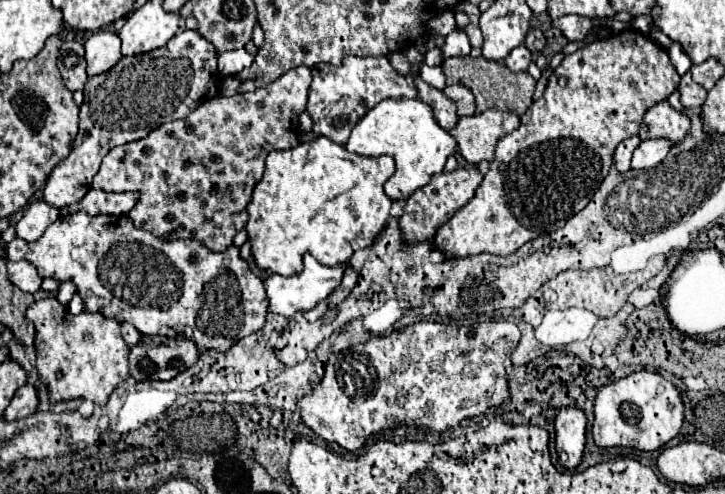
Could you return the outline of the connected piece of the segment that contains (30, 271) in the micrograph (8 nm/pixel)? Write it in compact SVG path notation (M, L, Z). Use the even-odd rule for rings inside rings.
M6 262L8 266L8 278L10 282L20 288L22 292L38 292L42 278L38 276L38 272L34 270L34 266L30 266L30 262Z

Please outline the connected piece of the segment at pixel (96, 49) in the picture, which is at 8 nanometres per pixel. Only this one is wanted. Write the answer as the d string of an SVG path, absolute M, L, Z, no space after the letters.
M98 30L88 36L86 44L86 72L88 76L104 74L122 58L120 54L120 38L112 30Z

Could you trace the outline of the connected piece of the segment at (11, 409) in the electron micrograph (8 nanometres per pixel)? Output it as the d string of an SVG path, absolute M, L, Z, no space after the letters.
M22 386L16 390L12 402L8 404L8 408L4 410L2 418L12 422L18 418L26 418L28 414L36 412L38 406L38 398L36 398L36 388L34 386Z

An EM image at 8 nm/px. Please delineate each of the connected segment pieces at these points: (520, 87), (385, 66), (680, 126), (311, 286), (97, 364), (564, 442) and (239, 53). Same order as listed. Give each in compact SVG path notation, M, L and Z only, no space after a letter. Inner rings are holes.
M456 56L456 58L446 58L442 62L442 70L446 74L446 84L462 82L464 86L470 86L470 90L476 96L476 114L482 114L484 110L506 110L514 112L520 118L526 114L526 110L532 104L532 94L536 80L528 72L510 72L504 64L500 62L490 62L486 58L472 58L472 56Z
M408 48L404 52L404 56L412 68L412 74L408 74L408 76L398 74L386 56L346 58L346 62L340 68L334 64L314 66L312 84L308 90L308 106L306 106L306 112L310 114L310 118L314 122L312 132L318 136L326 136L332 142L344 146L348 142L352 128L380 100L384 100L384 98L418 98L414 76L418 74L420 66L424 64L424 56L418 52L418 48Z
M658 102L646 112L640 124L640 138L666 138L672 144L680 144L690 132L690 118L684 112L676 112L668 102Z
M310 254L304 256L304 270L294 276L280 276L280 274L270 274L268 280L264 282L266 294L270 300L270 312L282 314L282 316L294 316L296 312L306 312L312 310L320 300L324 300L334 288L340 286L342 276L346 272L346 264L338 266L324 266Z
M56 298L36 300L26 312L26 320L36 328L36 370L38 378L48 388L50 404L72 398L90 398L94 404L104 406L116 386L130 376L130 348L122 340L118 322L110 322L102 318L102 314L86 314L86 310L80 316L72 316Z
M564 408L554 420L554 430L560 464L568 470L574 470L582 462L586 442L586 414L578 408Z
M244 48L226 50L218 56L218 72L224 74L224 76L238 74L238 70L250 66L250 62L254 62L254 56L248 54Z

